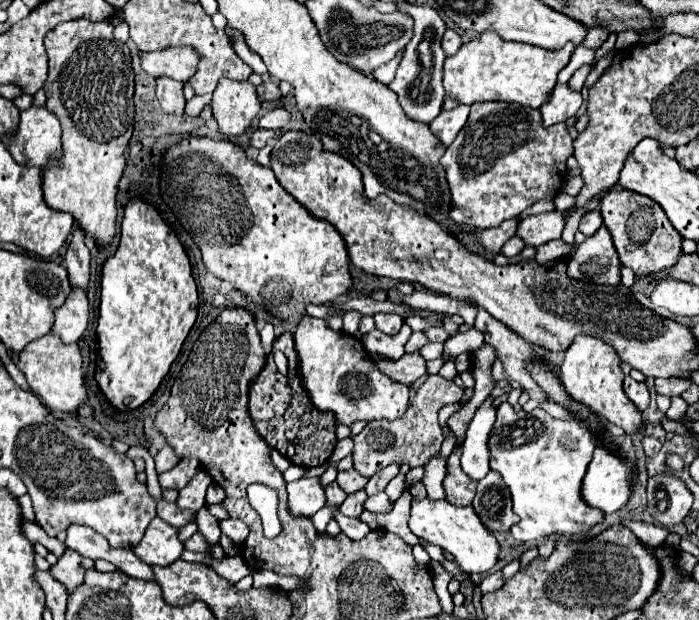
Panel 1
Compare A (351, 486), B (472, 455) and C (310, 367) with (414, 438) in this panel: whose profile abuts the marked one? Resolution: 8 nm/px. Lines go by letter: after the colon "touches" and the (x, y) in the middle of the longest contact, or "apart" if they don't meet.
A: touches (360, 473)
B: apart
C: touches (388, 419)

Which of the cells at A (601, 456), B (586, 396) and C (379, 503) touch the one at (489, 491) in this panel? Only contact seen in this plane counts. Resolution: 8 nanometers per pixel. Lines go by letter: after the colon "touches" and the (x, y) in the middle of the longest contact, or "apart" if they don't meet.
A: apart
B: apart
C: apart

